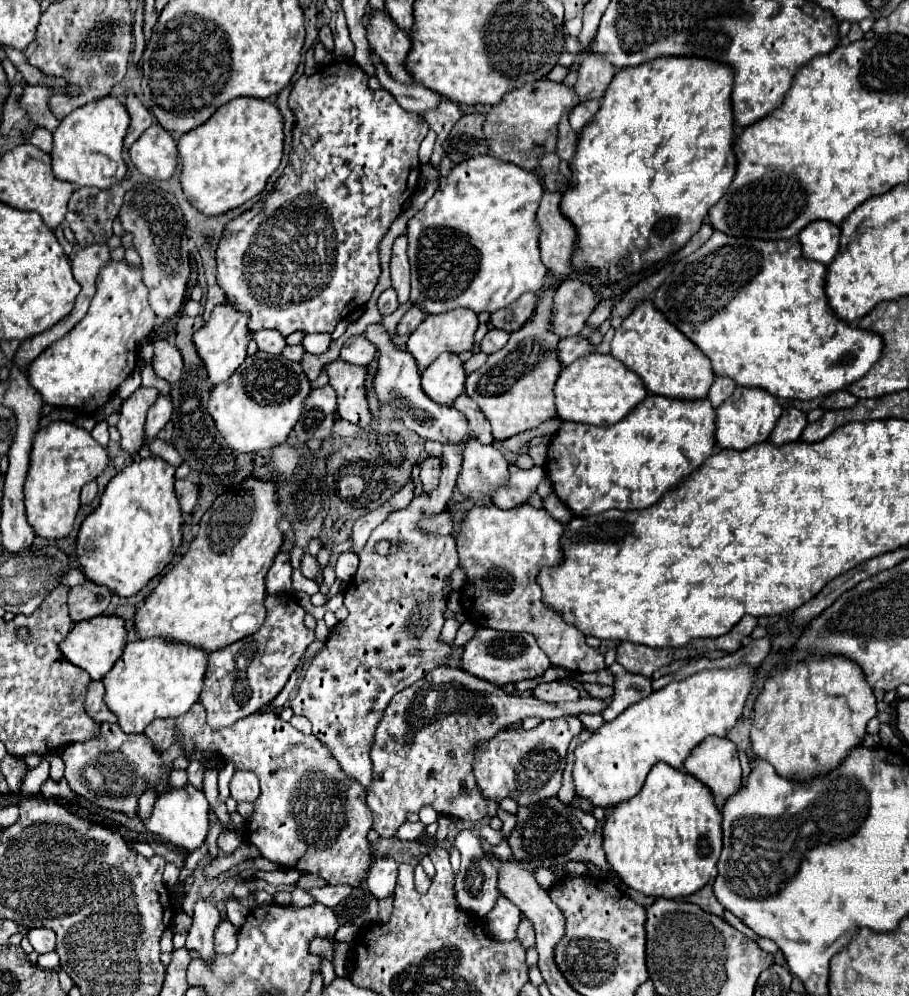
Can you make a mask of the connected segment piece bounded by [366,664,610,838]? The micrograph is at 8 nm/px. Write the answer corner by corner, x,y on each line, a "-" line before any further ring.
438,666
426,678
398,692
380,724
376,726
370,748
372,784
366,790
366,806
372,812
372,828
390,838
406,820
408,812
432,806
438,814
478,822
486,816
486,800
478,792
472,756
474,744
498,734
502,728
520,724
528,716
560,718
578,716
580,712
602,712
610,700
578,698
576,702
544,702
530,696
510,696
502,688
486,684
468,672
452,666

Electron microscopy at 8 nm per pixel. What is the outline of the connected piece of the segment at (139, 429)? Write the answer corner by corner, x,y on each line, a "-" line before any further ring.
138,388
128,400
124,400
120,410
120,420
116,424
120,432
120,446
130,456
138,456
138,450
146,444
144,442
144,424
146,412
158,398
156,388

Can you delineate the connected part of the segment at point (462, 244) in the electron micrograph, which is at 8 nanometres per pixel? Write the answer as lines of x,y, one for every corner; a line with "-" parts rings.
476,156
476,158
462,160
460,164
456,164
446,178
440,178
440,186
438,186
436,194
408,222
406,236
408,236
408,260
410,260
410,282
412,282
410,302
426,314
442,314
442,312
448,312
454,308
470,308
476,314
480,314
480,312
496,312
498,308
512,304
514,300
518,300
526,292
538,292
544,286
544,278
546,278
546,266
542,264
540,250
538,250
538,224
536,224
536,210
538,210
538,202
542,198
542,192
544,192
544,188
542,188
536,174
522,170
516,164
494,160
492,156

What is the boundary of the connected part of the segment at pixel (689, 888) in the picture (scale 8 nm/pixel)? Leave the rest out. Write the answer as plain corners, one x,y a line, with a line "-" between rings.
654,764
642,790
618,808
608,810
602,826
602,848
610,868
622,878
622,882
646,896
654,898
684,898
714,880
714,866
722,850
722,814
714,806
712,792
696,778
668,764

